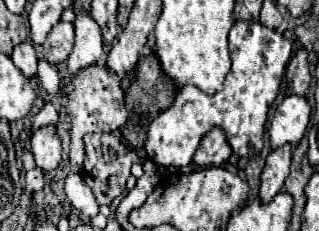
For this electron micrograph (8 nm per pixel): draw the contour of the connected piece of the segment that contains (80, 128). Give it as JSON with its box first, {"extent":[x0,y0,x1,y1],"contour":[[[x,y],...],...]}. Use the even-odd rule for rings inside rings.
{"extent":[68,60,128,172],"contour":[[[100,60],[94,66],[86,66],[72,76],[68,84],[68,110],[72,116],[72,144],[70,144],[69,166],[72,172],[82,172],[85,149],[84,134],[88,132],[112,132],[122,128],[128,120],[128,112],[124,108],[124,90],[120,86],[120,78],[108,70],[108,66]]]}

